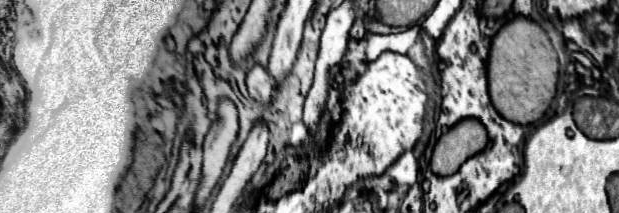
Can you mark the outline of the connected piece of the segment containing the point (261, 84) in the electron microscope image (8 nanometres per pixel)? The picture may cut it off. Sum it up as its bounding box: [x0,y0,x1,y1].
[247,64,273,102]

